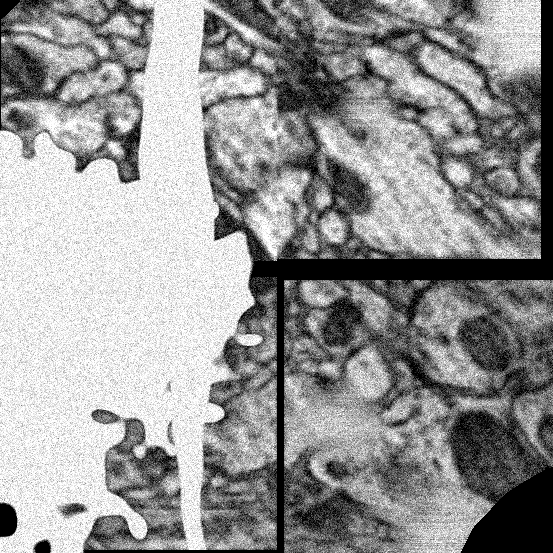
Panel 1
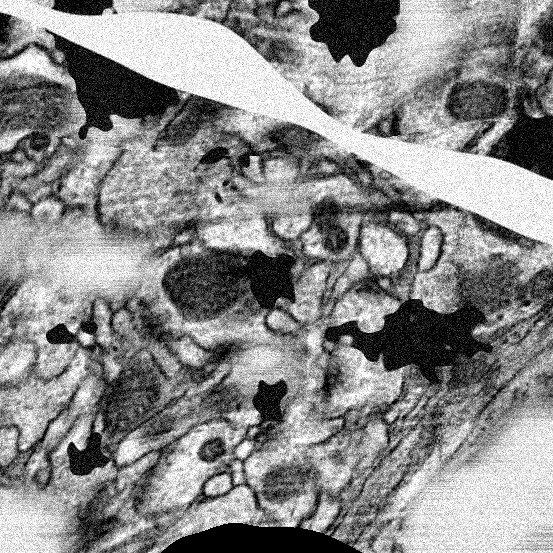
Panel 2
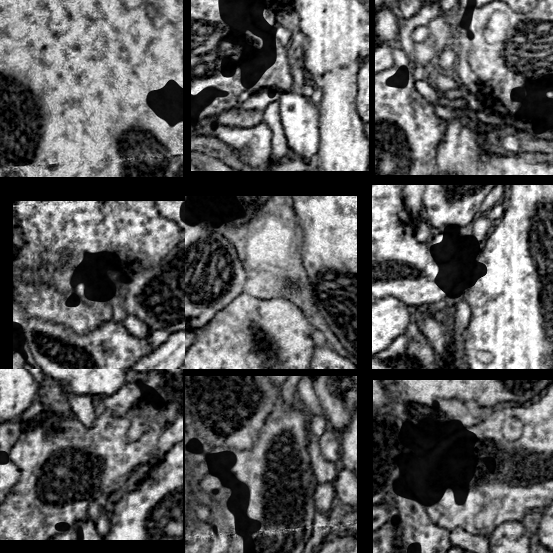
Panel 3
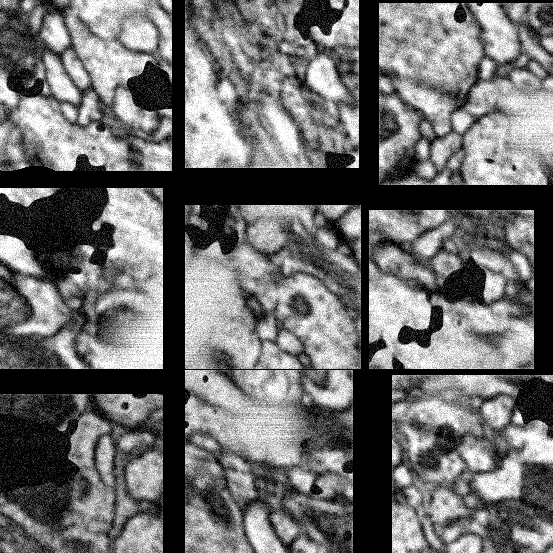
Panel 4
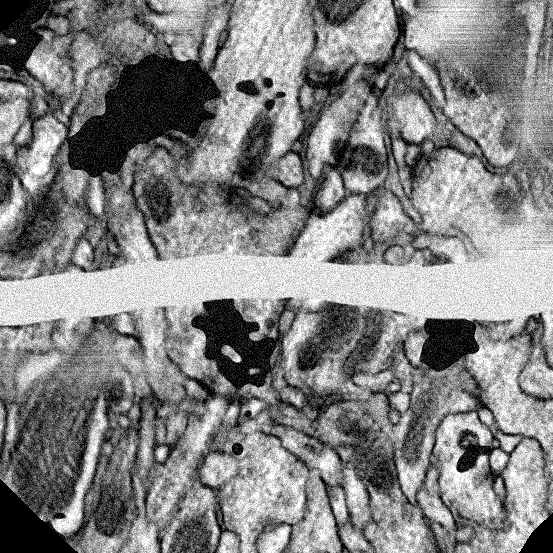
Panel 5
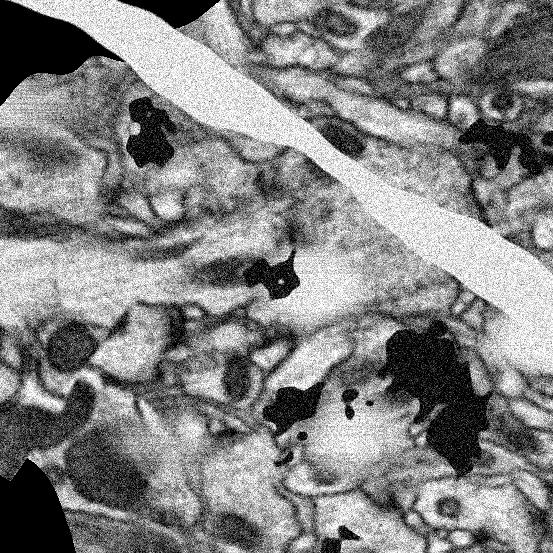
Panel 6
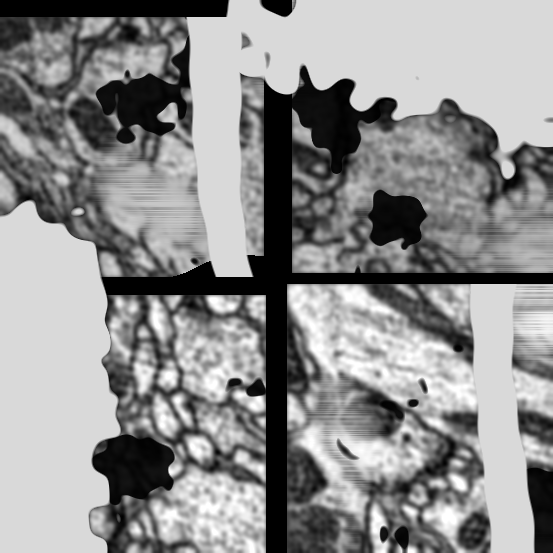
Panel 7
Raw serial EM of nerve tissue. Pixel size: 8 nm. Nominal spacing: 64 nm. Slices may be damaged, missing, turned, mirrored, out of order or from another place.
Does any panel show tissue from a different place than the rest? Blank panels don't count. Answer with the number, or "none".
3

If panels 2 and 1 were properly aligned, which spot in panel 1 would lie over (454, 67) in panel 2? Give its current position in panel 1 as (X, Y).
(502, 303)

